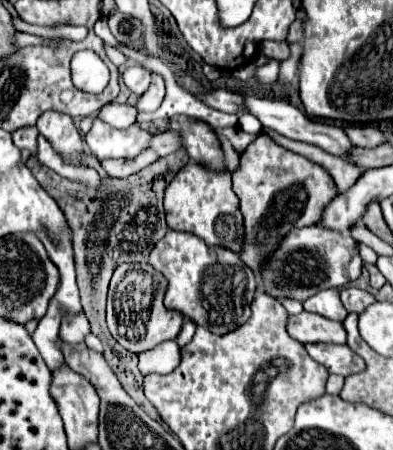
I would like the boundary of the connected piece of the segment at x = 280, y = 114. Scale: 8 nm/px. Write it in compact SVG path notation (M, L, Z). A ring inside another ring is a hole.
M246 97L246 111L248 111L248 113L252 113L254 117L258 117L258 119L260 119L260 123L262 123L264 127L276 129L276 131L278 131L278 133L282 133L284 137L290 137L290 139L296 139L296 141L304 141L304 143L312 143L312 145L318 145L318 147L320 147L320 149L324 149L326 153L332 153L332 155L336 155L336 157L344 159L346 163L352 163L352 165L356 165L356 163L352 161L352 157L350 157L350 153L352 153L354 145L352 145L352 141L348 139L348 135L344 133L344 129L338 129L336 125L328 125L328 123L322 123L322 121L310 119L310 117L308 117L308 115L304 115L300 109L296 109L294 105L290 105L288 101L262 99L262 97Z

